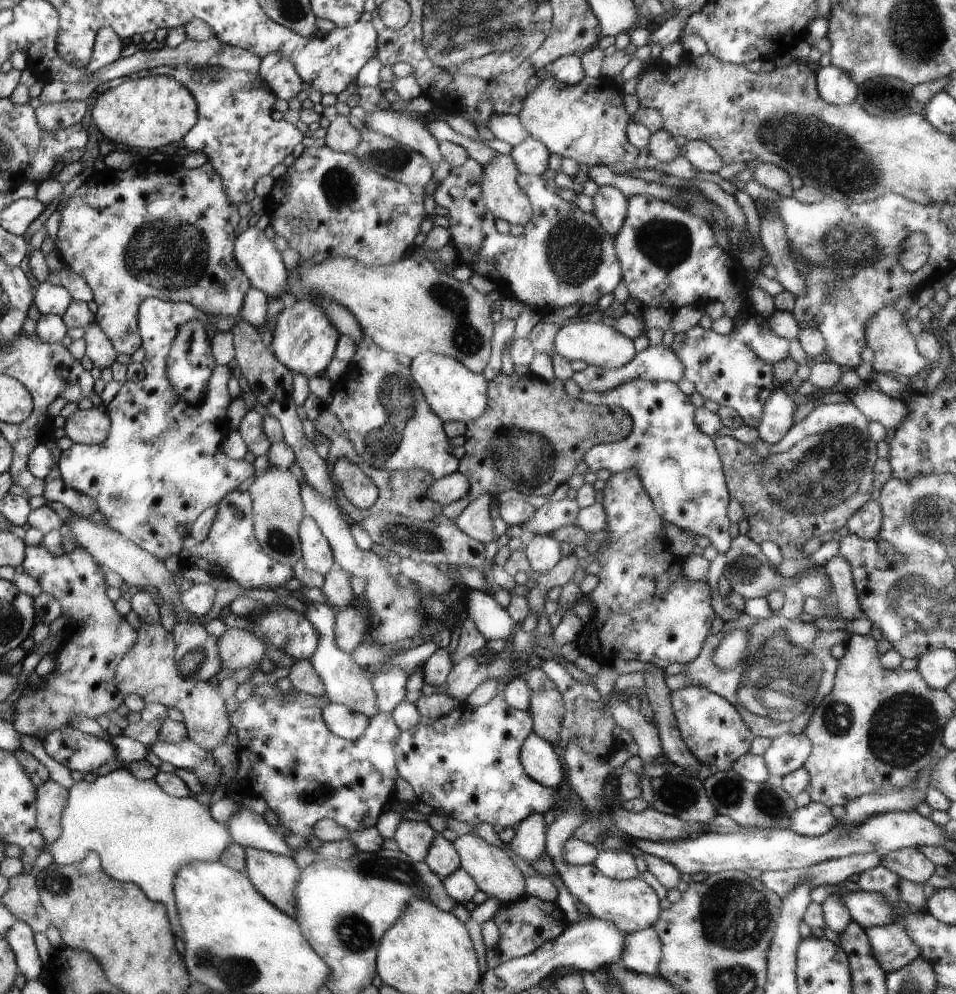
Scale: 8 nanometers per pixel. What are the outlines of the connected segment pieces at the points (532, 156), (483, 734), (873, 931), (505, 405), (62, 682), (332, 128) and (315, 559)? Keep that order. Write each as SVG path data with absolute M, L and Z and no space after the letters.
M529 136L520 144L514 145L509 155L515 160L521 176L542 176L548 169L550 153L545 144Z
M497 694L490 702L487 702L481 707L474 708L464 702L458 708L449 712L446 716L439 716L438 718L421 717L416 726L410 730L402 731L397 738L395 746L395 756L397 757L397 771L400 777L405 778L412 786L415 795L418 796L418 801L422 801L438 811L444 812L447 816L451 816L456 820L466 822L470 826L475 826L479 822L488 822L492 824L497 830L503 830L511 826L516 827L517 823L521 823L525 818L533 814L540 815L554 815L558 810L558 806L563 803L563 791L555 788L547 787L539 781L535 781L523 768L521 763L522 746L526 739L533 734L533 718L530 712L514 708L506 702L505 698Z
M898 923L878 925L865 931L872 945L873 956L887 974L908 966L921 956L921 948L917 941Z
M500 372L489 381L488 410L479 419L465 425L465 454L460 460L459 470L469 480L471 489L467 494L469 504L455 521L464 534L486 545L497 538L488 512L491 501L501 492L516 489L527 499L536 502L546 500L561 484L569 482L574 468L590 448L598 443L613 443L627 437L632 431L633 420L626 409L576 400L565 391L565 385L559 378L547 381L531 373L520 376Z
M25 545L25 560L21 564L24 573L35 578L48 594L51 594L61 604L62 612L66 613L69 622L62 630L63 636L58 648L57 661L54 670L42 679L43 686L34 688L28 685L15 704L16 714L13 718L14 726L19 734L37 736L40 730L62 729L70 727L70 721L76 716L86 719L97 719L106 715L123 703L124 696L114 684L114 676L120 661L137 642L138 633L125 617L117 611L115 604L106 595L109 586L103 573L98 571L96 560L84 548L76 548L70 553L64 553L59 558L49 549L38 545Z
M331 114L325 144L338 152L352 153L361 139L359 130L357 123L348 115Z
M306 515L300 526L300 539L303 564L318 574L325 576L335 565L329 542L314 518Z

